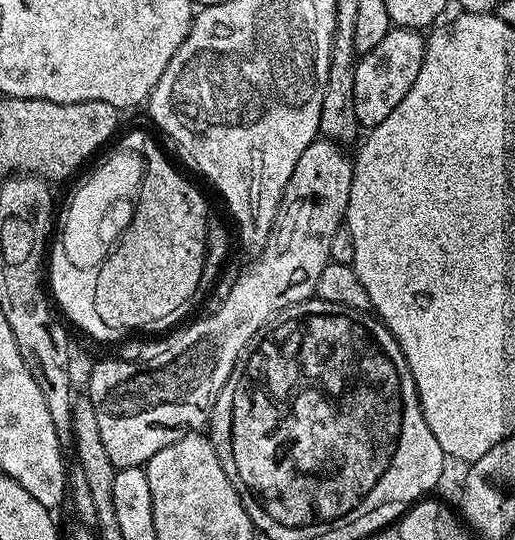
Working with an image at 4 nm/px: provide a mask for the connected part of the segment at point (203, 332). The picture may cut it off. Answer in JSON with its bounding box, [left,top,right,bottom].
[88,139,354,470]

